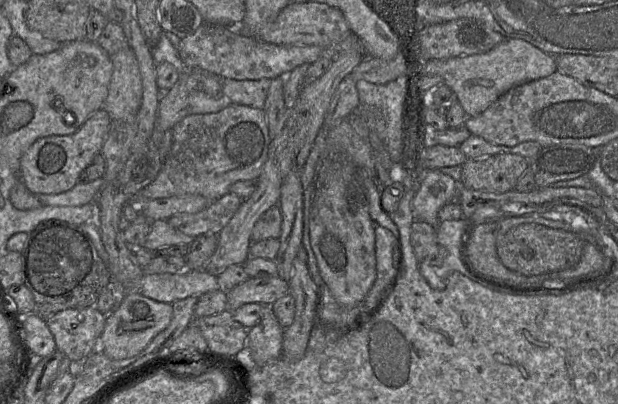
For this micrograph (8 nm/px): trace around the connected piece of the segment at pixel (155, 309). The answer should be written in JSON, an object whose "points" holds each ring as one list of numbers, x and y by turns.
{"points":[[138,292,122,294,118,308,106,315,104,330,99,338,99,351,114,360,137,355,158,333,167,328,172,312,172,304,155,301]]}

